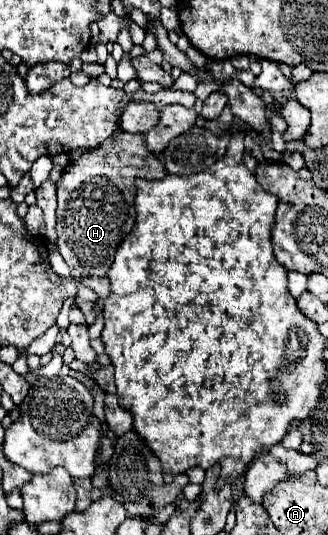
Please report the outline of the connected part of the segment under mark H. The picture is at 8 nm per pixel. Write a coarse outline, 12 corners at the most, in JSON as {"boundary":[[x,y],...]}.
{"boundary":[[125,131],[57,183],[57,247],[107,275],[135,223],[135,179],[163,179]]}

